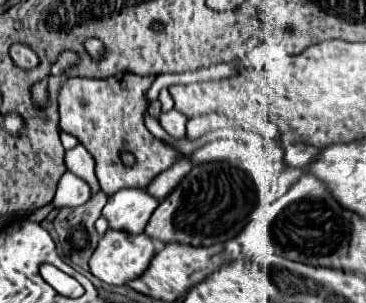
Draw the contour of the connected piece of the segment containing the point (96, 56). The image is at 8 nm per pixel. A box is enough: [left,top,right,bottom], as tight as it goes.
[85,39,105,61]

